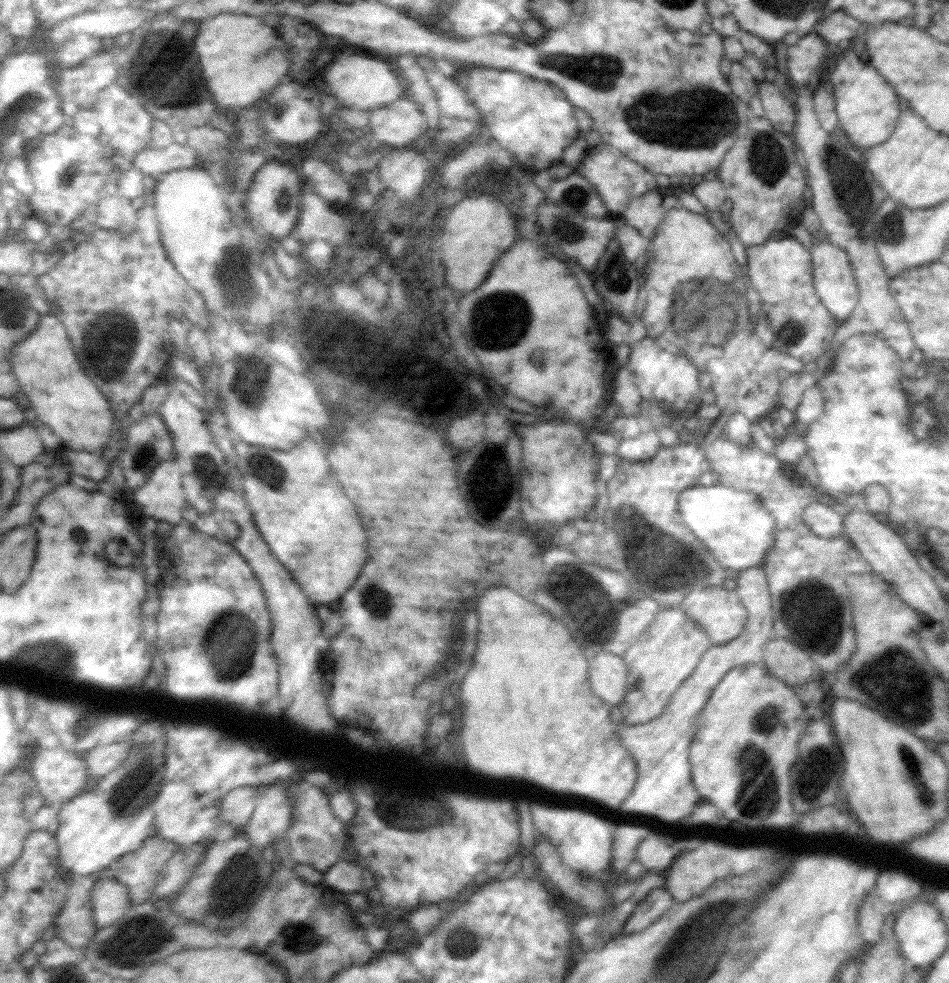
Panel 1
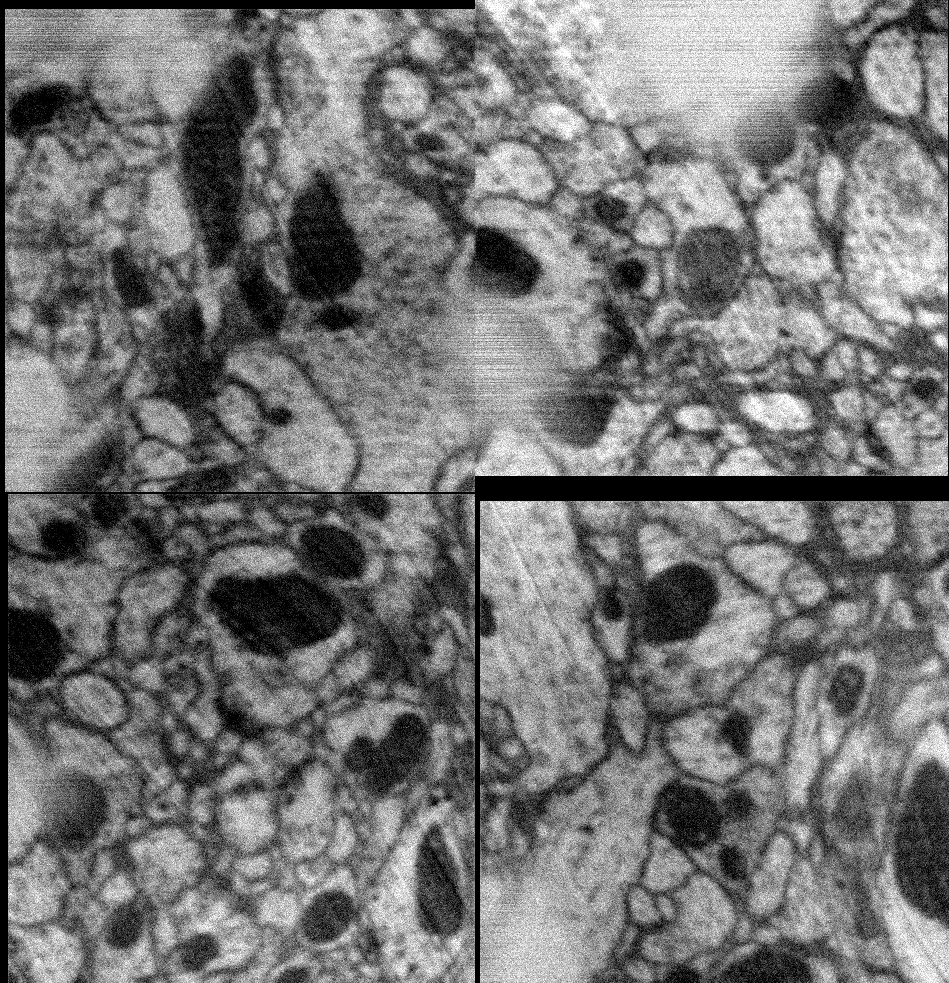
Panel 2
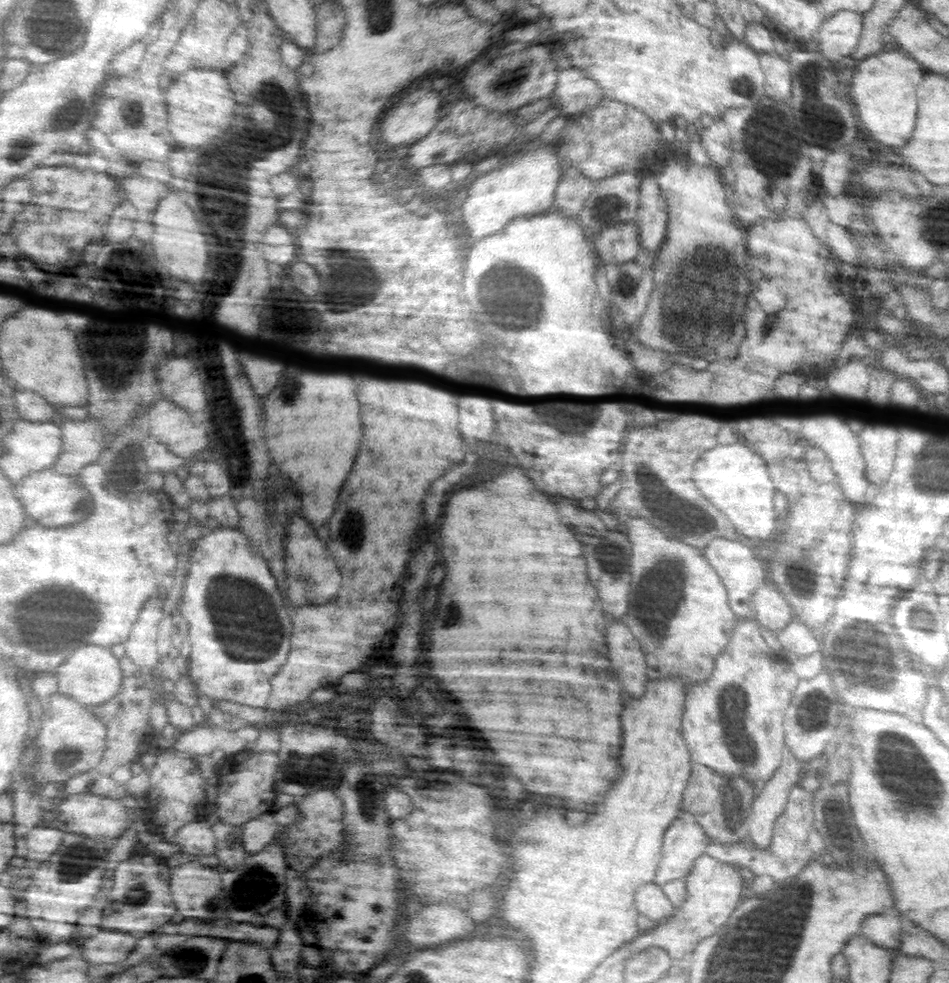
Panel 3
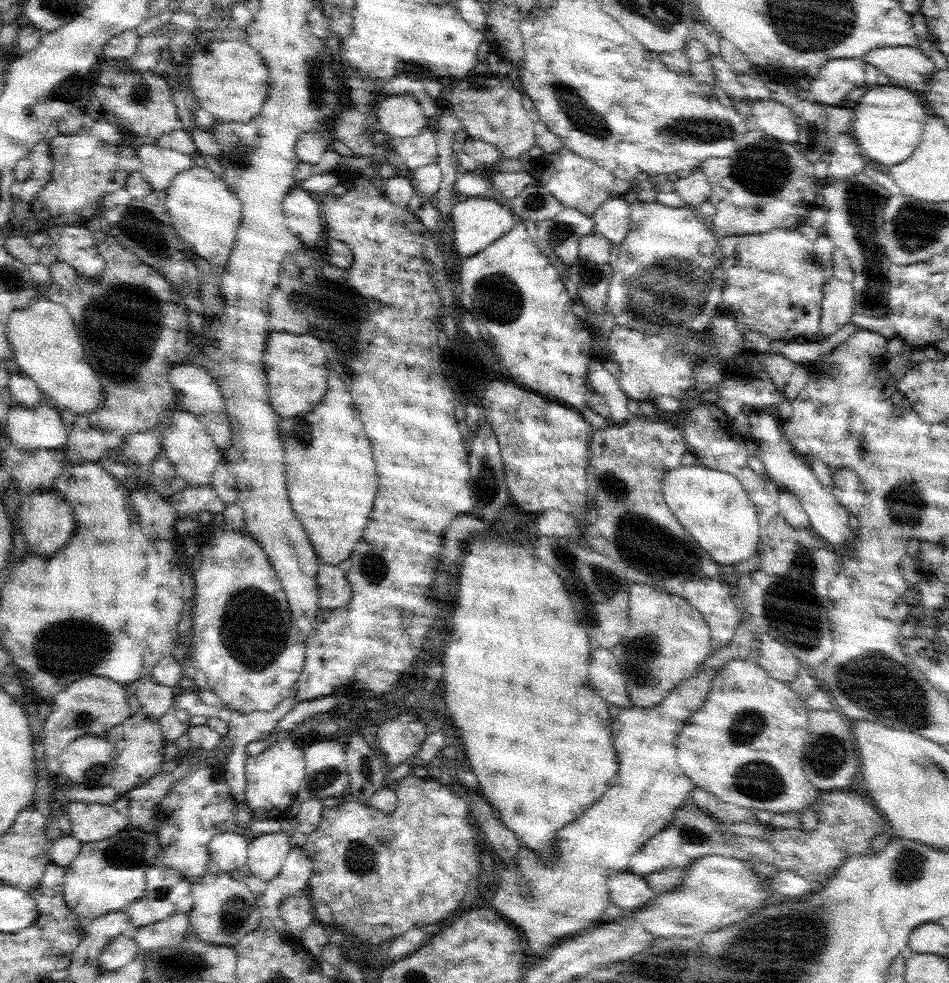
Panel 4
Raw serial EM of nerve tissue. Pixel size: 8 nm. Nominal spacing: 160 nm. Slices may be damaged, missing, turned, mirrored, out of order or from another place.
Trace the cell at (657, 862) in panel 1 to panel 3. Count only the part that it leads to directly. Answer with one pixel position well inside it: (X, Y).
(651, 901)

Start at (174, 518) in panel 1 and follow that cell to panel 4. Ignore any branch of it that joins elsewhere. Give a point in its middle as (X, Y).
(184, 440)

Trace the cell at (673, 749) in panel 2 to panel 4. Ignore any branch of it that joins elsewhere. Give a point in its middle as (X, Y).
(741, 749)

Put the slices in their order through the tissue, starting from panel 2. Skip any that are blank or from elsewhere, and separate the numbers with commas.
2, 3, 4, 1

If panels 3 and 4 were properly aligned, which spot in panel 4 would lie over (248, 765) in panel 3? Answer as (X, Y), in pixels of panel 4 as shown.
(267, 774)

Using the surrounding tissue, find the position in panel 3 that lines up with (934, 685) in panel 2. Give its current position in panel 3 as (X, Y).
(894, 698)

